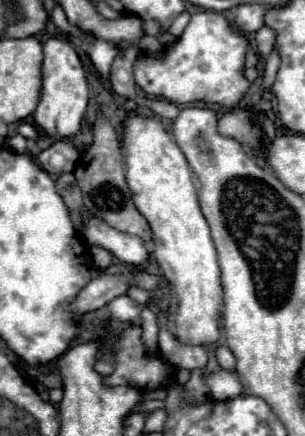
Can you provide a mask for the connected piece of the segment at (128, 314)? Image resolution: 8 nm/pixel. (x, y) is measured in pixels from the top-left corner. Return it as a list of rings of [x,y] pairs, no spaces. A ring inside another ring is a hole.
[[[119,295],[113,301],[109,301],[107,309],[109,309],[109,313],[111,313],[113,319],[125,321],[125,323],[135,321],[139,317],[139,313],[141,313],[141,307],[133,299],[129,299],[127,295]]]

